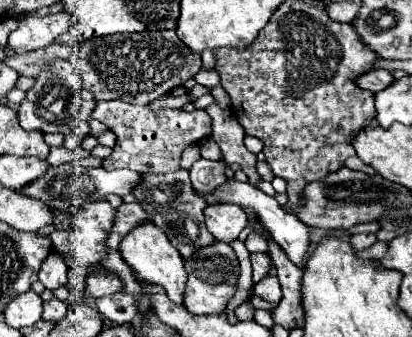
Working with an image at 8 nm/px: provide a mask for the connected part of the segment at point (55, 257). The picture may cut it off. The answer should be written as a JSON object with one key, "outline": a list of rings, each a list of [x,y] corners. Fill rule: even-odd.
{"outline":[[[50,253],[38,271],[38,279],[46,289],[56,289],[60,285],[68,285],[68,267],[58,253]]]}

